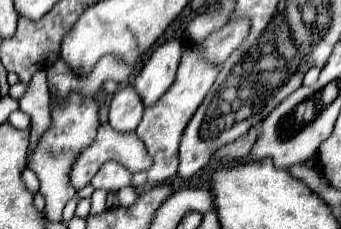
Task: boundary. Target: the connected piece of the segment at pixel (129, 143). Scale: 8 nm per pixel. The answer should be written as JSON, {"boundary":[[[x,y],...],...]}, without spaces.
{"boundary":[[[105,123],[97,129],[95,141],[77,157],[71,169],[71,185],[75,189],[89,185],[93,175],[107,161],[117,161],[131,173],[147,171],[153,163],[145,145],[135,133],[117,133]]]}

